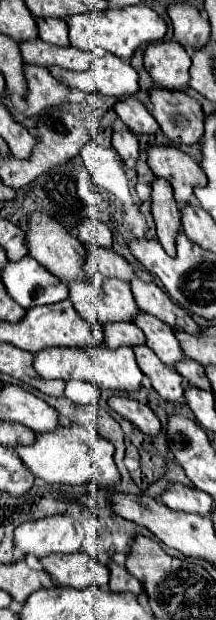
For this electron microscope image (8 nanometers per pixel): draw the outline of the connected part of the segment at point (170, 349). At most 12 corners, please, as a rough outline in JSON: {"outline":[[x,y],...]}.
{"outline":[[133,318],[147,346],[167,364],[183,358],[173,330],[159,318]]}

